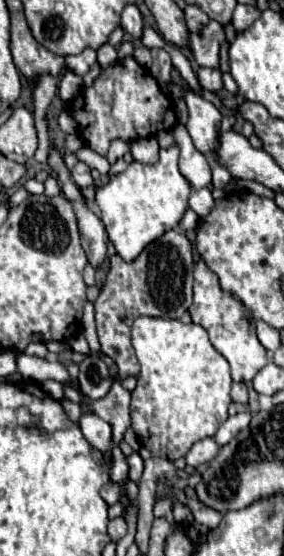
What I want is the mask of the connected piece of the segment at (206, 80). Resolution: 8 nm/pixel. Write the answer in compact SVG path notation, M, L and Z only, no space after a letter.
M201 67L197 71L197 79L199 79L201 87L207 91L219 91L223 87L221 75L223 75L221 69L211 69L211 67Z

